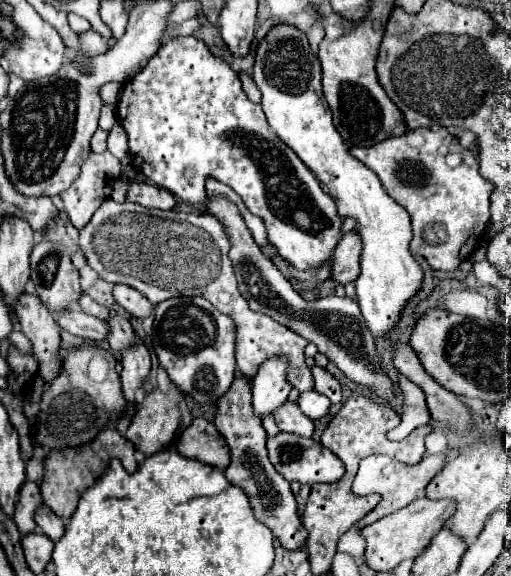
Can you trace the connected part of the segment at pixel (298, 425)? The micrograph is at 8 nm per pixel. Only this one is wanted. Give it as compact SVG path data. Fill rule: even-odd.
M286 401L282 403L276 411L274 411L274 419L276 419L276 425L280 431L286 431L286 433L296 433L296 435L302 435L302 437L312 437L312 431L314 431L314 423L312 419L308 419L296 401Z

